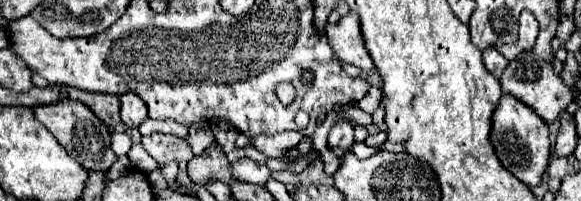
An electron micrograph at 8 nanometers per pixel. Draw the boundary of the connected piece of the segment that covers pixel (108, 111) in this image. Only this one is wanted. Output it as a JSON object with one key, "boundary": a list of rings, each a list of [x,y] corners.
{"boundary":[[[64,87],[64,97],[84,103],[94,111],[94,115],[104,121],[106,125],[114,127],[120,123],[120,99],[118,95],[110,93],[88,93],[88,91],[76,91],[74,87]]]}

